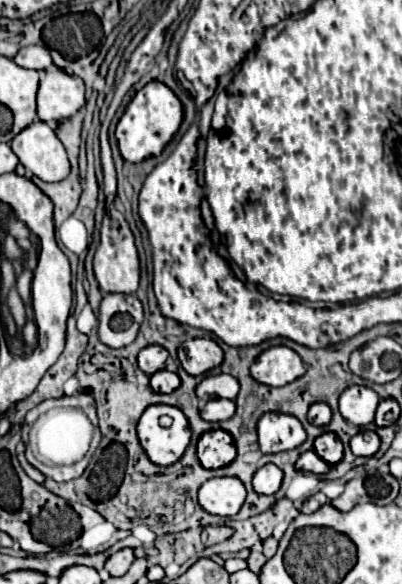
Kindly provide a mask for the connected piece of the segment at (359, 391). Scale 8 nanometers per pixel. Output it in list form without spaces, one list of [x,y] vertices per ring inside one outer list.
[[[350,385],[340,395],[340,413],[346,421],[364,427],[374,421],[376,407],[380,403],[380,397],[376,391],[364,385]]]

